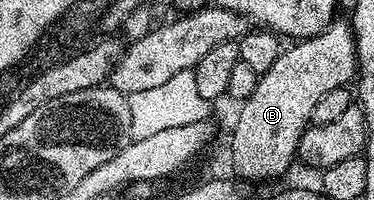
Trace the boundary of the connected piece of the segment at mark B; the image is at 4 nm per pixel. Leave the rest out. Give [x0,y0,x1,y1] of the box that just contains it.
[229,18,357,182]

